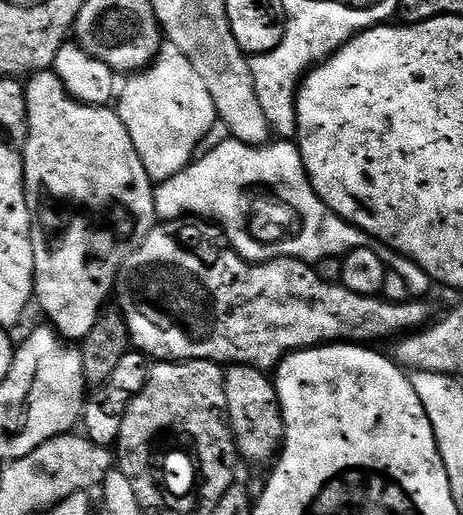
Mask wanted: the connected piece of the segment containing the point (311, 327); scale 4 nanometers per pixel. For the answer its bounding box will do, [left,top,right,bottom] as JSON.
[112,215,432,371]

